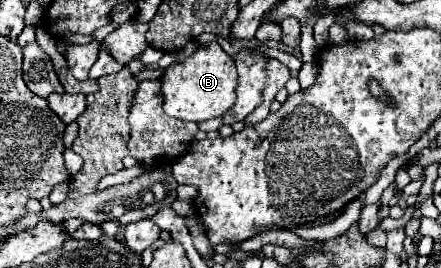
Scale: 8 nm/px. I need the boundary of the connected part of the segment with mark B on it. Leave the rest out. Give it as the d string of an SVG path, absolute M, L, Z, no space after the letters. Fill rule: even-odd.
M209 41L187 57L185 61L171 63L161 75L163 111L171 117L183 121L205 121L211 117L221 117L235 103L237 69L231 55L227 55L219 43Z

